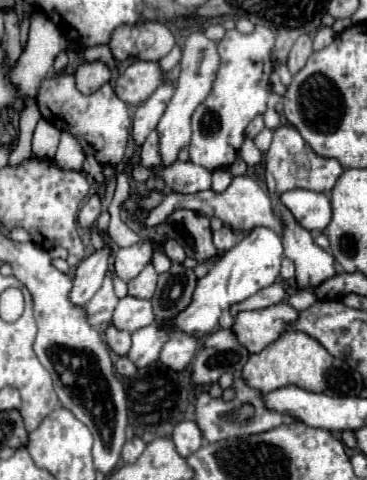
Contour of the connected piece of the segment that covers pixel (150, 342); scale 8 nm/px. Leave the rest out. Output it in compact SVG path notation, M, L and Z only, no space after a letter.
M151 324L151 326L145 326L143 330L133 332L133 346L131 346L127 358L139 370L153 364L163 346L163 338L167 338L167 334L161 328L157 328L157 324Z

